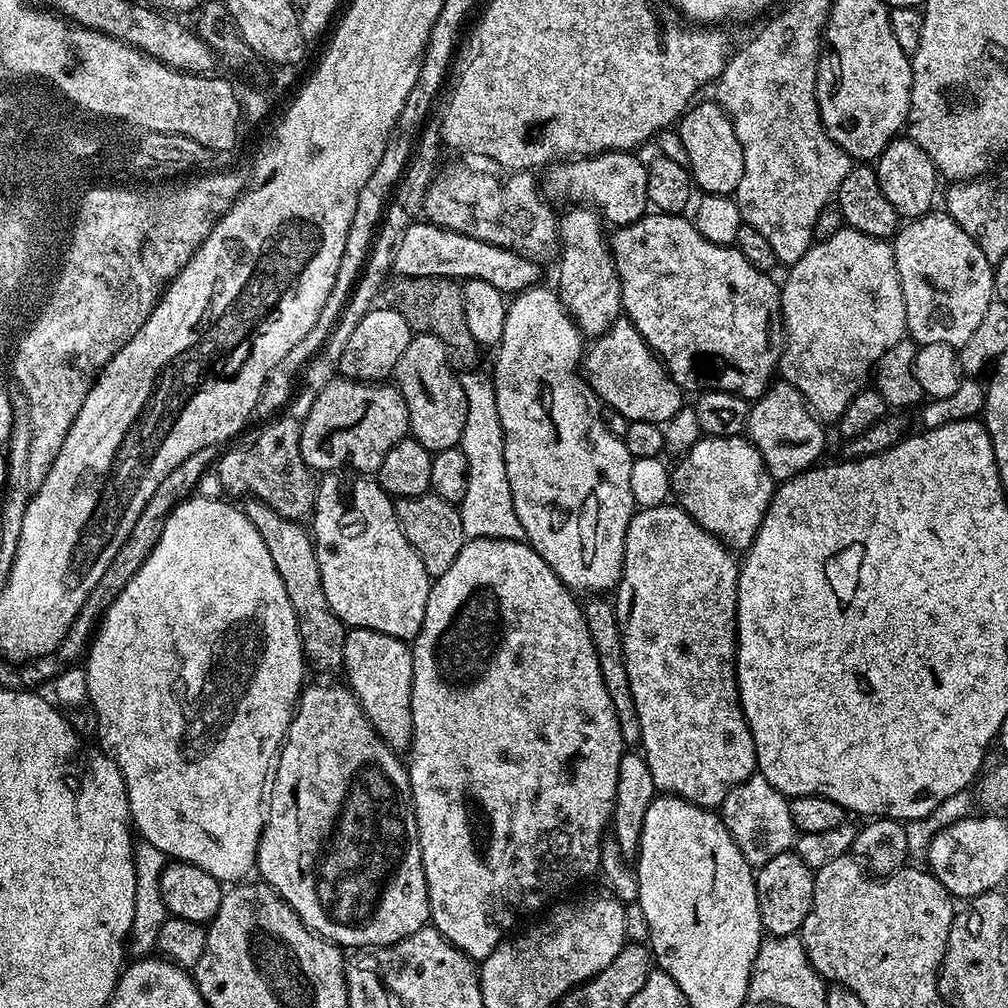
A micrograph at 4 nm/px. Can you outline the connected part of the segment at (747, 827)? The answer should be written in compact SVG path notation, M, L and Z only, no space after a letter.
M753 774L749 780L730 790L722 805L722 819L738 850L742 850L742 858L746 858L753 870L770 862L770 858L778 858L778 854L789 851L798 835L790 814L789 797L770 786L766 777L759 774Z

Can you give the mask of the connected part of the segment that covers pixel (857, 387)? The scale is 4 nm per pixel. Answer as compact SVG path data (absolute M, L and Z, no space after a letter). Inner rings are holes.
M845 226L841 228L838 234L834 234L828 240L813 243L801 260L797 264L791 265L787 272L788 277L782 280L780 290L780 313L784 315L784 346L780 353L779 375L782 377L783 383L794 386L803 394L804 401L808 403L808 407L812 409L817 420L821 422L839 421L840 415L846 410L846 406L850 406L850 402L858 393L863 392L869 383L878 358L882 358L882 354L886 354L886 350L890 350L890 346L894 346L894 342L903 340L906 336L906 325L904 323L906 310L904 309L902 286L900 285L900 275L898 274L893 245L887 240L879 240Z

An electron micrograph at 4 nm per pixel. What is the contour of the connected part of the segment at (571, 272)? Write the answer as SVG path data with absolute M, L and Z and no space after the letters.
M572 206L565 216L561 215L558 220L558 261L560 260L560 288L558 295L560 305L568 311L569 316L575 322L577 328L585 337L595 338L610 330L615 320L621 319L622 305L620 302L620 279L616 263L612 257L609 237L604 236L605 221L599 211L588 206Z

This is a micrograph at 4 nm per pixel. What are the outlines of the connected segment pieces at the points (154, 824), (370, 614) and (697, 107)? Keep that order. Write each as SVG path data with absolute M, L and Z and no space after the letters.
M188 498L176 505L175 508L167 516L164 529L161 536L156 539L156 545L152 551L148 553L140 569L130 578L128 585L118 594L118 598L108 607L102 619L98 624L98 631L95 633L94 639L91 641L90 647L86 652L86 671L88 674L88 693L90 694L90 702L96 711L96 727L98 729L99 739L104 739L103 747L114 757L117 766L120 767L120 773L124 779L126 786L126 794L128 795L128 814L131 823L134 825L135 831L146 842L150 842L154 846L158 846L158 850L162 850L165 857L172 860L181 860L187 864L198 866L202 870L206 870L206 874L210 874L218 881L240 882L245 879L244 876L249 871L253 871L256 862L256 851L258 850L258 842L260 835L264 829L264 817L266 815L266 785L270 780L270 769L273 767L274 761L279 753L280 745L284 743L284 736L288 732L288 727L293 716L296 715L296 701L299 700L302 689L305 687L304 672L306 673L306 661L304 651L302 650L302 642L298 634L298 626L296 625L296 615L290 606L290 598L286 598L286 586L282 586L282 578L278 578L278 570L274 570L274 561L270 558L270 550L266 550L266 542L262 542L262 534L258 534L258 530L254 530L254 522L250 522L250 518L246 518L246 514L239 507L236 508L227 499L224 500L196 500L197 498Z
M360 474L321 475L310 517L310 532L322 574L322 590L326 590L330 610L334 610L349 629L369 628L405 642L415 640L426 618L426 602L433 581L426 574L426 566L422 566L422 558L418 558L414 546L410 546L406 534L402 534L393 497L383 492L375 479Z
M693 103L678 121L678 131L688 155L687 167L692 173L695 187L701 193L732 196L738 182L742 182L742 170L744 169L742 146L738 142L738 134L734 134L732 120L719 104L700 103Z

